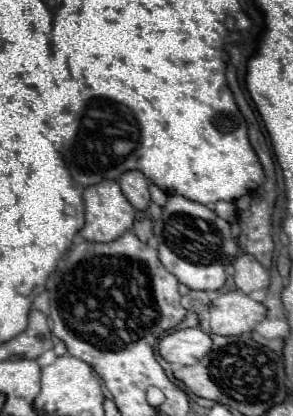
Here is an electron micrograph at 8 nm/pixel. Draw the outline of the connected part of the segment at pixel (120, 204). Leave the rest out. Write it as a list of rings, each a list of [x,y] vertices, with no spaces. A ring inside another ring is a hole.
[[[101,181],[83,193],[85,225],[79,231],[93,243],[111,243],[133,227],[135,209],[115,181]]]

